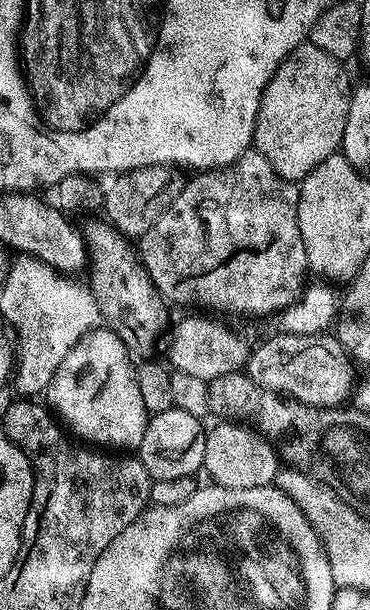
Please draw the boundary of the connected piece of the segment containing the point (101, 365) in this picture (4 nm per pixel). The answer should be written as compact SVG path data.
M91 330L75 344L68 356L64 356L64 360L60 360L52 380L46 385L45 405L75 439L83 438L78 440L110 452L137 451L144 440L148 415L140 397L140 384L136 384L137 369L130 361L126 345L113 330Z

